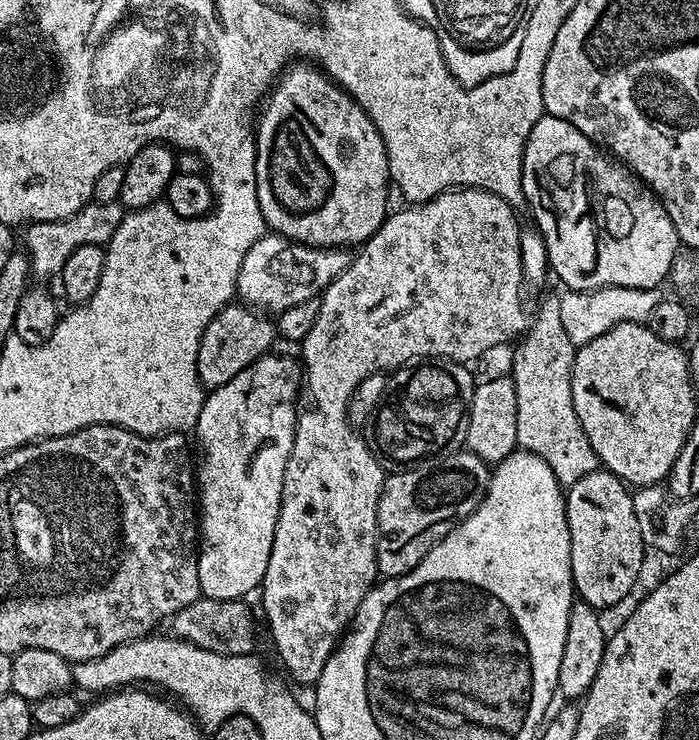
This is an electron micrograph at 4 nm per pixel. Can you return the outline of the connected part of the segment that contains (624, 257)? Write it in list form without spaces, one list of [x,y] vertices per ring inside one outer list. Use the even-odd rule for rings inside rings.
[[[544,115],[538,122],[534,122],[534,130],[530,130],[530,138],[524,147],[524,161],[522,162],[522,190],[524,191],[523,203],[528,204],[532,211],[534,227],[540,231],[542,238],[546,242],[548,251],[549,269],[565,285],[565,289],[574,292],[590,292],[593,288],[660,288],[669,279],[672,263],[677,253],[681,251],[682,245],[678,238],[678,230],[674,230],[674,222],[670,222],[670,214],[662,206],[662,202],[654,195],[651,188],[628,167],[627,164],[617,160],[615,156],[609,154],[600,145],[594,143],[582,130],[570,126],[562,118]]]

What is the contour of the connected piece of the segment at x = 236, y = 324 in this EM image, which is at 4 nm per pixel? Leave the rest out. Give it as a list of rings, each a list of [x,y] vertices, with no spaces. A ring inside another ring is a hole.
[[[233,302],[223,308],[206,326],[202,334],[202,342],[198,346],[196,369],[198,378],[205,389],[211,390],[230,382],[234,374],[246,370],[260,357],[269,355],[272,339],[277,339],[278,333],[273,321],[267,315],[253,310],[243,303]]]

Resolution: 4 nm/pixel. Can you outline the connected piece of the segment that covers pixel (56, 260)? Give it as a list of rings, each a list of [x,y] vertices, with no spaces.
[[[92,200],[84,204],[82,210],[76,211],[70,218],[31,223],[25,229],[27,232],[24,248],[31,258],[33,275],[36,278],[55,277],[59,275],[74,249],[86,245],[107,245],[125,214],[125,209],[119,201],[98,203]]]

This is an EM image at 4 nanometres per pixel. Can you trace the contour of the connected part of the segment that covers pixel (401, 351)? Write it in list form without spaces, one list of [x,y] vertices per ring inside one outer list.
[[[457,186],[451,190],[439,192],[434,198],[430,198],[422,204],[404,207],[408,208],[402,209],[401,212],[393,211],[385,216],[379,230],[359,245],[347,270],[338,278],[334,278],[329,288],[322,293],[319,297],[318,318],[314,321],[314,327],[310,329],[310,334],[306,334],[306,338],[302,342],[302,348],[304,348],[302,376],[306,381],[306,392],[308,388],[309,394],[312,395],[312,408],[306,409],[305,412],[303,409],[296,418],[292,453],[286,462],[286,474],[282,482],[282,502],[278,514],[278,526],[274,530],[274,546],[270,550],[270,566],[266,566],[262,593],[264,592],[264,616],[268,619],[268,632],[272,635],[272,644],[276,647],[276,652],[280,655],[285,670],[298,683],[308,684],[308,686],[315,685],[316,679],[322,674],[322,666],[326,666],[330,654],[340,643],[346,629],[351,625],[352,619],[356,617],[356,611],[362,598],[366,598],[366,594],[378,580],[376,519],[378,518],[378,502],[386,479],[386,471],[384,472],[383,466],[385,467],[385,465],[372,451],[367,439],[361,433],[360,436],[356,433],[359,431],[348,419],[348,403],[354,390],[358,390],[358,386],[370,374],[395,370],[409,362],[419,361],[421,358],[439,358],[457,362],[476,360],[479,356],[486,355],[491,348],[500,348],[503,344],[508,343],[511,345],[517,338],[523,337],[530,327],[530,312],[528,316],[527,310],[524,309],[524,300],[520,297],[520,291],[525,291],[526,288],[522,258],[520,257],[521,225],[516,224],[516,216],[512,213],[513,205],[509,201],[502,199],[501,196],[495,196],[493,192],[488,192],[485,188]]]

